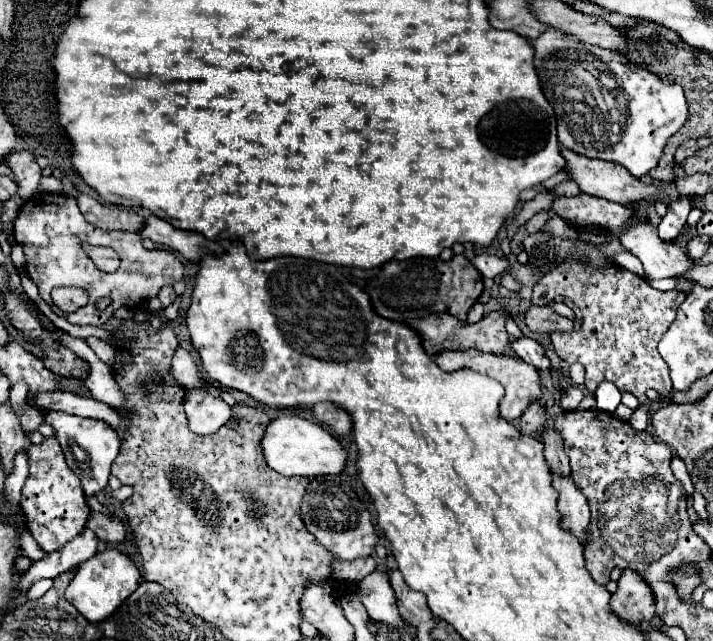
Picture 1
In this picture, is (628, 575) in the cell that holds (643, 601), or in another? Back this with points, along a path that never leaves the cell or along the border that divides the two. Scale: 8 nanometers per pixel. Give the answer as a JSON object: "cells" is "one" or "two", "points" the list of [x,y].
{"cells":"one","points":[[637,588]]}

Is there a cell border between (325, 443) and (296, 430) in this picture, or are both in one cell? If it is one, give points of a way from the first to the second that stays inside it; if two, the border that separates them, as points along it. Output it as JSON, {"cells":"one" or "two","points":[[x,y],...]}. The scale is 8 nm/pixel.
{"cells":"one","points":[[307,442]]}

